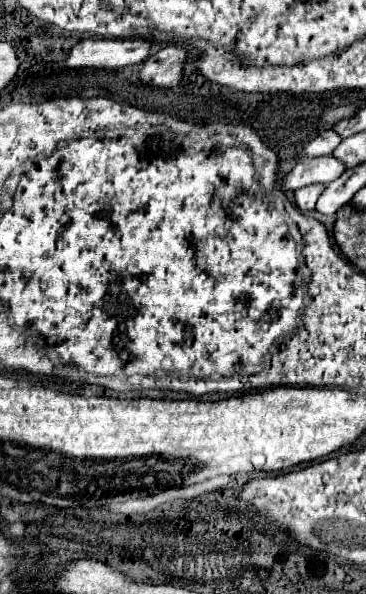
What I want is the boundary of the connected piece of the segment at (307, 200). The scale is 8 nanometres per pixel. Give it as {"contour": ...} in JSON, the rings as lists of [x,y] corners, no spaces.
{"contour":[[[303,186],[299,190],[295,190],[295,204],[301,212],[309,212],[315,210],[315,202],[321,196],[321,192],[325,190],[325,186]]]}

